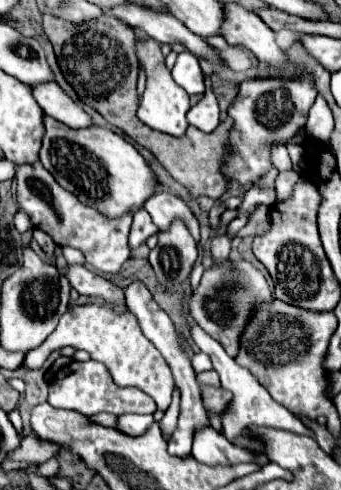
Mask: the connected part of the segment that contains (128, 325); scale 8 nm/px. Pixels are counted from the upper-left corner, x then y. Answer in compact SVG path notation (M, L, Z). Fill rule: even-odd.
M107 304L75 306L73 310L67 310L65 316L61 316L59 326L45 340L45 344L41 344L25 354L23 368L31 368L31 370L41 368L53 350L59 350L65 346L75 346L77 350L87 350L93 360L103 362L109 368L109 372L117 384L137 386L143 392L147 392L149 396L153 396L159 410L169 408L171 394L175 388L171 370L169 370L165 358L159 354L159 350L143 336L139 322L135 320L133 314L119 312Z

